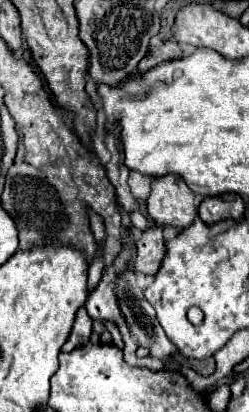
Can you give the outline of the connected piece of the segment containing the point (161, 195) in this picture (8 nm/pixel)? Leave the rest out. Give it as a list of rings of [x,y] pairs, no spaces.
[[[163,175],[151,181],[147,211],[157,225],[189,227],[197,217],[195,193],[179,175]]]

